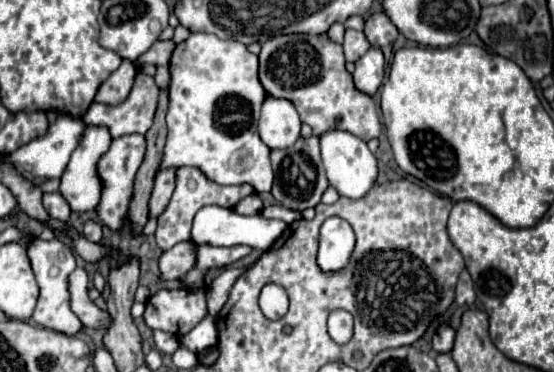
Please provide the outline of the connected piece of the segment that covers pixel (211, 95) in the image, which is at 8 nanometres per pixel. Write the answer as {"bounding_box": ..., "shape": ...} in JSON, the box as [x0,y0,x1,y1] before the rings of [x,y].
{"bounding_box":[162,33,274,193],"shape":[[[192,33],[186,41],[178,43],[172,59],[170,59],[170,75],[172,75],[172,83],[170,83],[170,107],[168,107],[168,141],[164,147],[164,157],[162,157],[162,167],[182,167],[182,165],[190,165],[190,167],[198,167],[204,171],[204,175],[220,185],[242,185],[248,183],[256,189],[256,193],[262,191],[271,191],[274,182],[274,171],[270,161],[270,147],[262,143],[260,135],[258,135],[258,115],[260,115],[260,107],[266,99],[266,91],[258,79],[258,57],[254,53],[248,51],[248,47],[240,41],[222,41],[212,33]]]}

